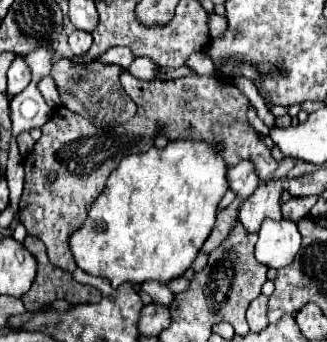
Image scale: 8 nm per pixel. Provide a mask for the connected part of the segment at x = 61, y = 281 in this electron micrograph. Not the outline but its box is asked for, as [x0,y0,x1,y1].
[23,237,101,311]

